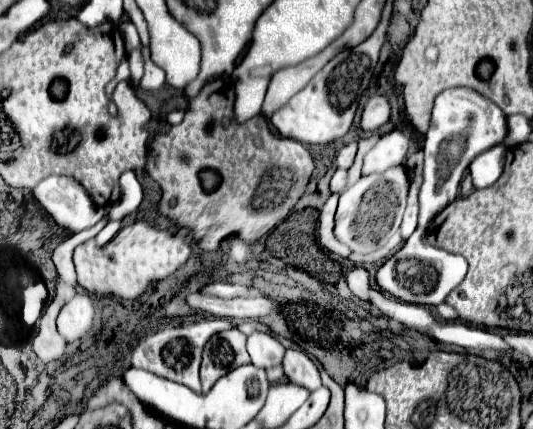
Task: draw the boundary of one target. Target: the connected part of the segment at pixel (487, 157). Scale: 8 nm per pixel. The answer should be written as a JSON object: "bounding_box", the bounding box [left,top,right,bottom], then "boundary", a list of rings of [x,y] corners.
{"bounding_box":[469,144,505,186],"boundary":[[[499,144],[487,152],[483,152],[481,156],[477,156],[471,166],[469,172],[471,176],[489,176],[489,186],[495,184],[503,172],[503,164],[505,164],[505,146]]]}

